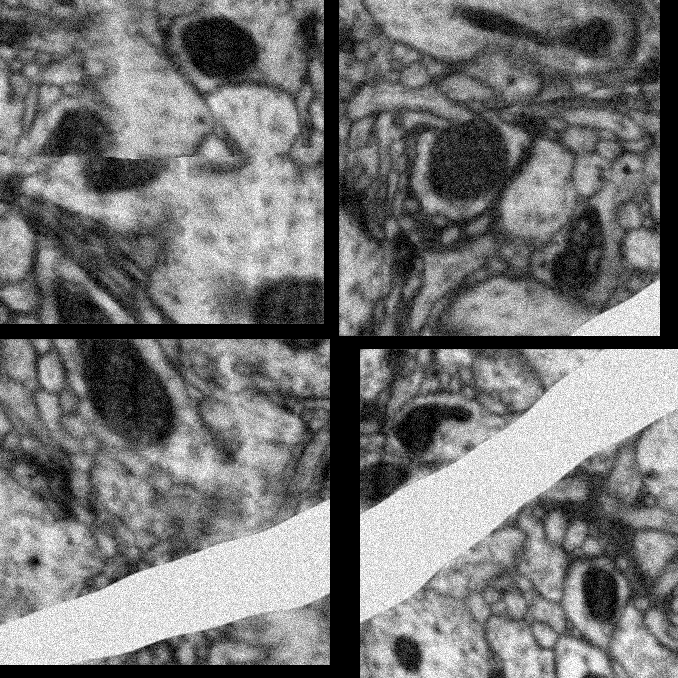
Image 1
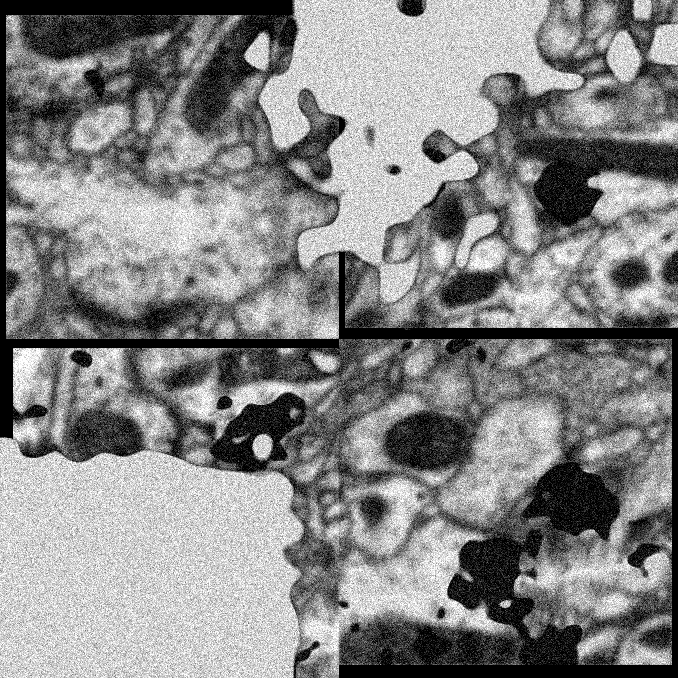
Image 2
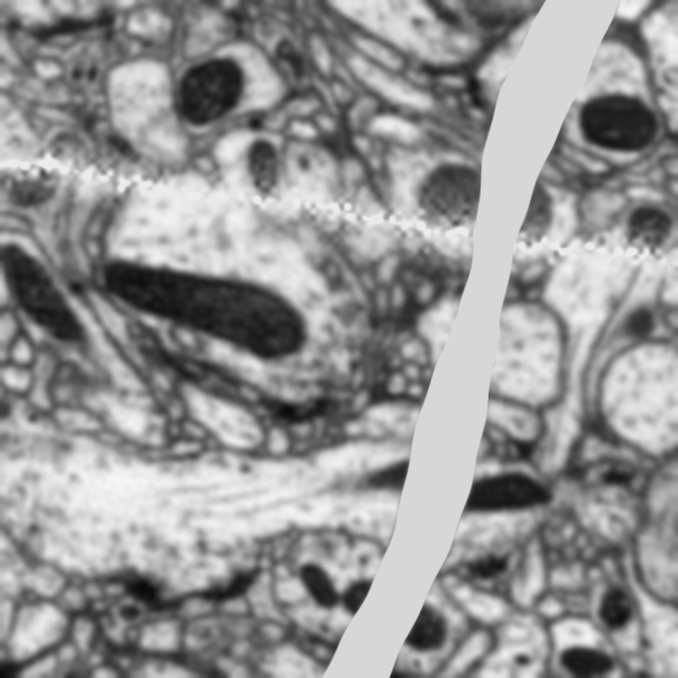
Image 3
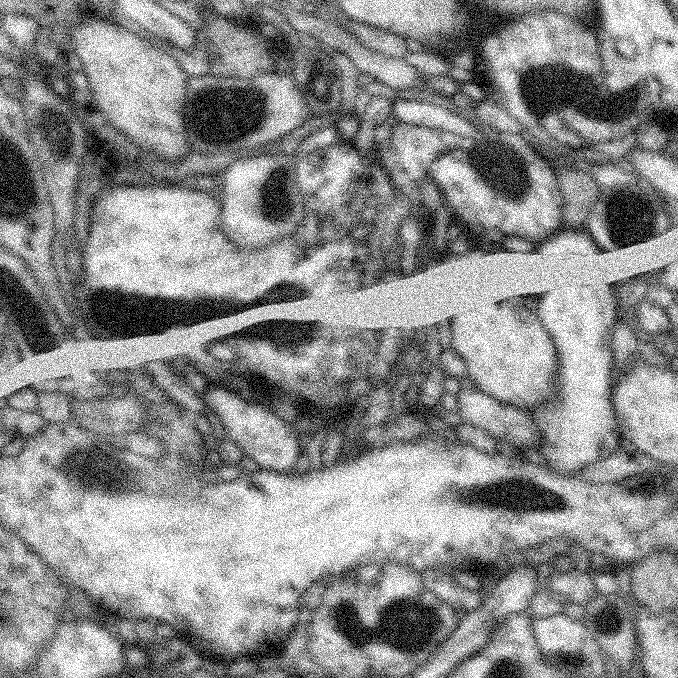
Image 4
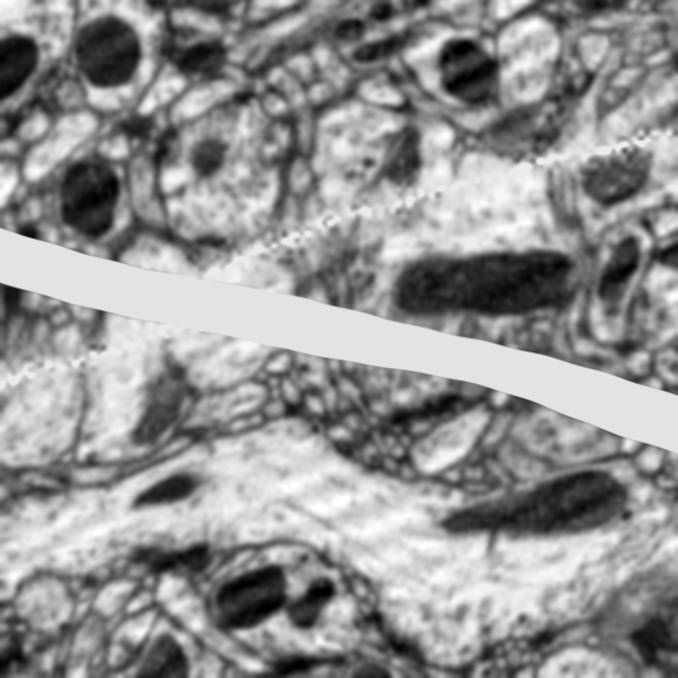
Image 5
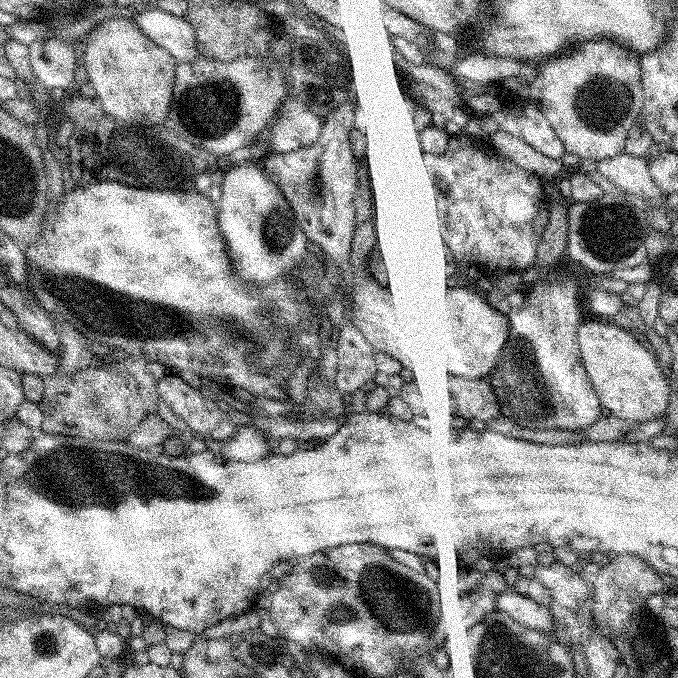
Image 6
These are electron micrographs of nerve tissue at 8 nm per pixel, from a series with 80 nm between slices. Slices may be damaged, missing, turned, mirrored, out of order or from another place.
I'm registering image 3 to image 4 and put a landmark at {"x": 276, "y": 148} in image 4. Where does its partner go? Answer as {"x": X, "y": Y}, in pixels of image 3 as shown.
{"x": 254, "y": 127}

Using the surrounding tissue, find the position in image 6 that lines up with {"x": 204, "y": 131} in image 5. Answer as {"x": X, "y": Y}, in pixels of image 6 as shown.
{"x": 500, "y": 169}

